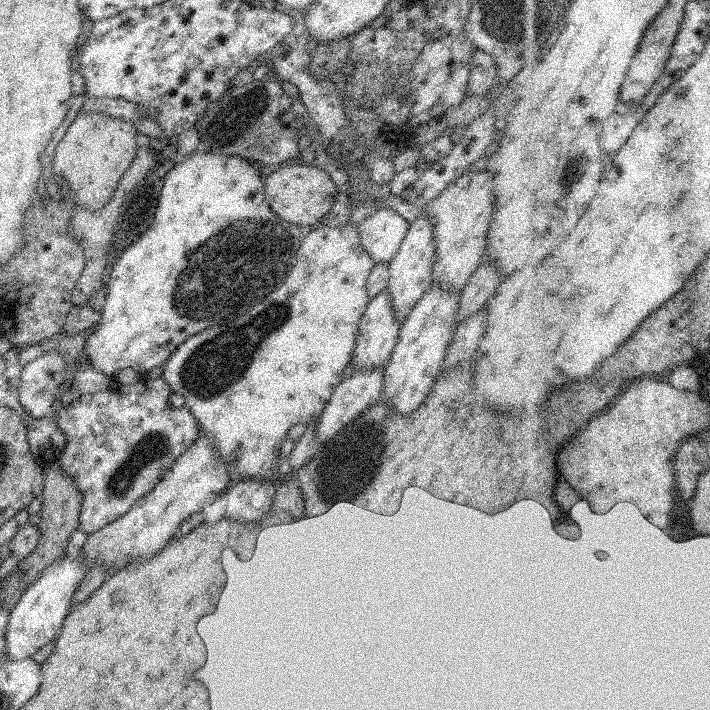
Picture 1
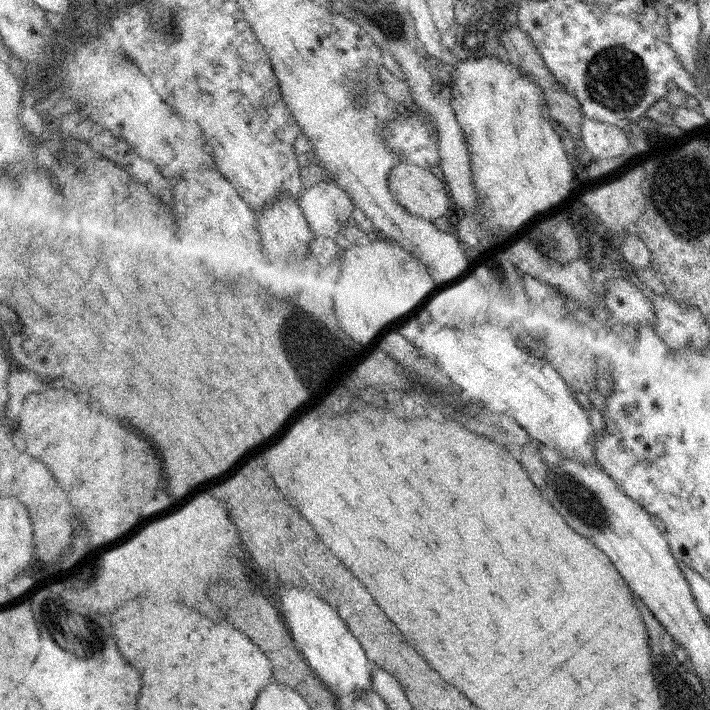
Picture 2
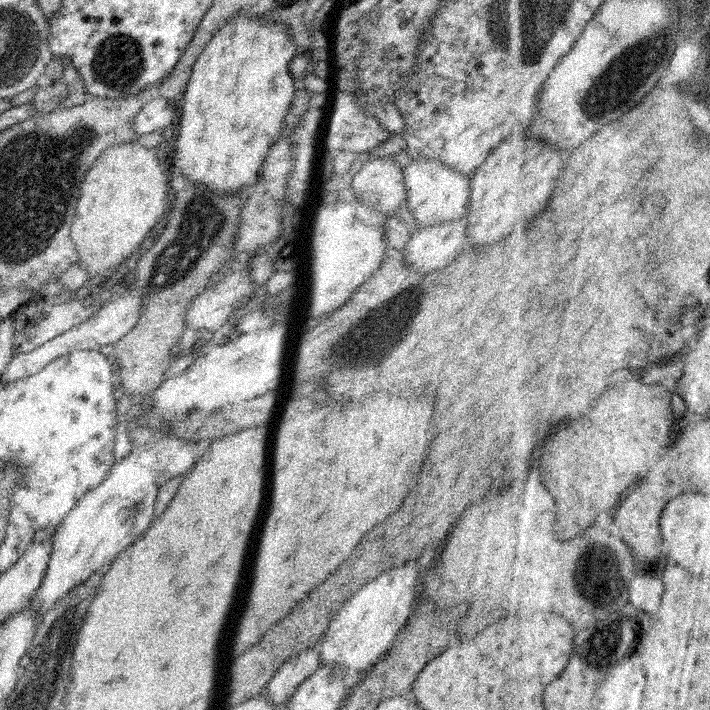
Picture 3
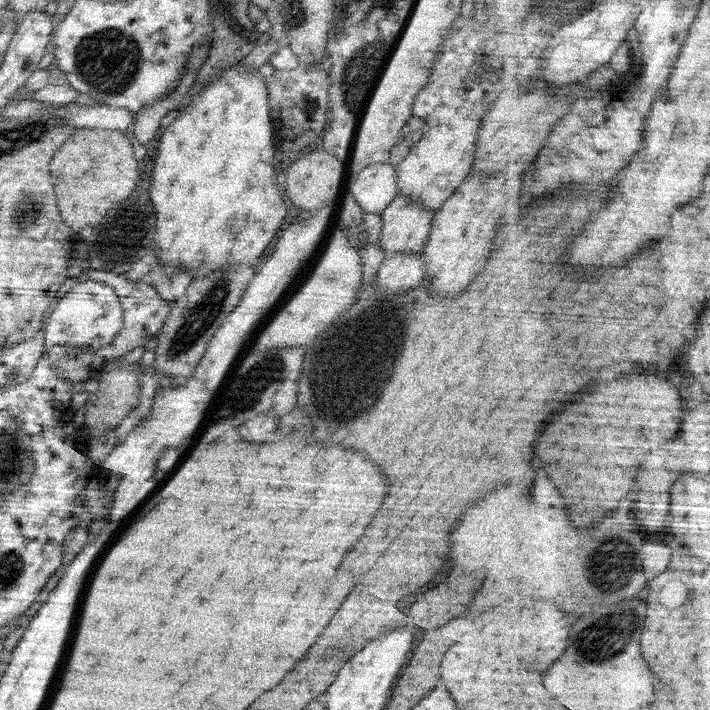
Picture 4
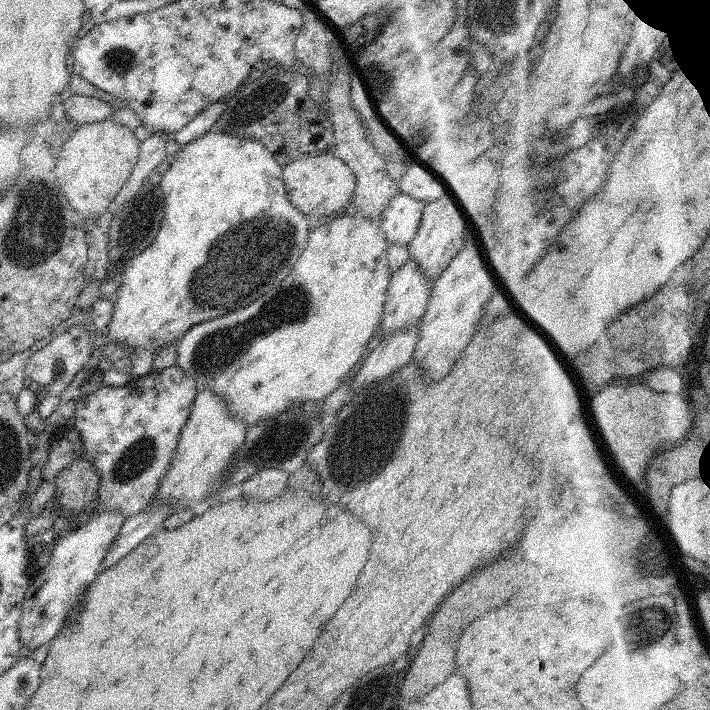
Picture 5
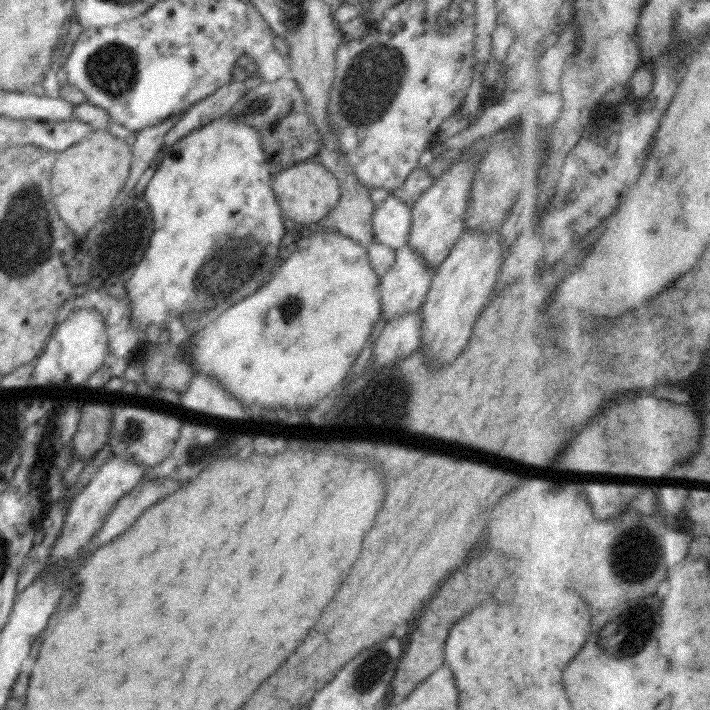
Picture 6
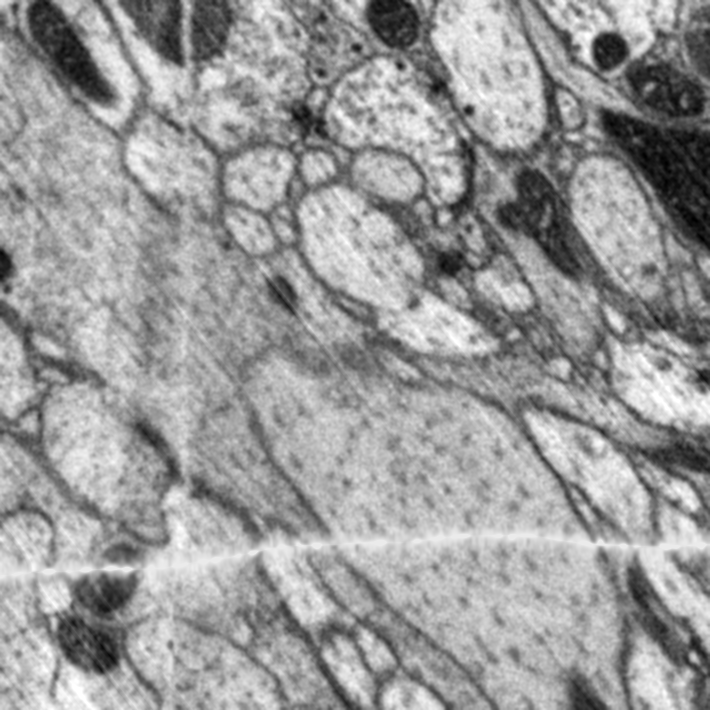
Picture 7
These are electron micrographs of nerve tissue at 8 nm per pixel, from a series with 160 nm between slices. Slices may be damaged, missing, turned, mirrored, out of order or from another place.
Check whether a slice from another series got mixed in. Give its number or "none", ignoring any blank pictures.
none

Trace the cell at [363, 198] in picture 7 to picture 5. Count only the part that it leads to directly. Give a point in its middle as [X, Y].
[296, 345]

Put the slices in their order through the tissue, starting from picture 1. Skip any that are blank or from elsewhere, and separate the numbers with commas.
1, 5, 6, 4, 2, 3, 7

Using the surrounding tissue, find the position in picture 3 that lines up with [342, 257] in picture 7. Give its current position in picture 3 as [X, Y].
[351, 253]

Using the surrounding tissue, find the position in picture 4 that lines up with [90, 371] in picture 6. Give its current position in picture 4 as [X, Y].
[94, 349]

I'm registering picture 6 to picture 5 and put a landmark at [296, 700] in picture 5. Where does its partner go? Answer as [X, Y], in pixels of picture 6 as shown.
[292, 686]

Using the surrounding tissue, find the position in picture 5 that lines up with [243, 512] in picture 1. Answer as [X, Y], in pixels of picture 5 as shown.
[250, 514]

